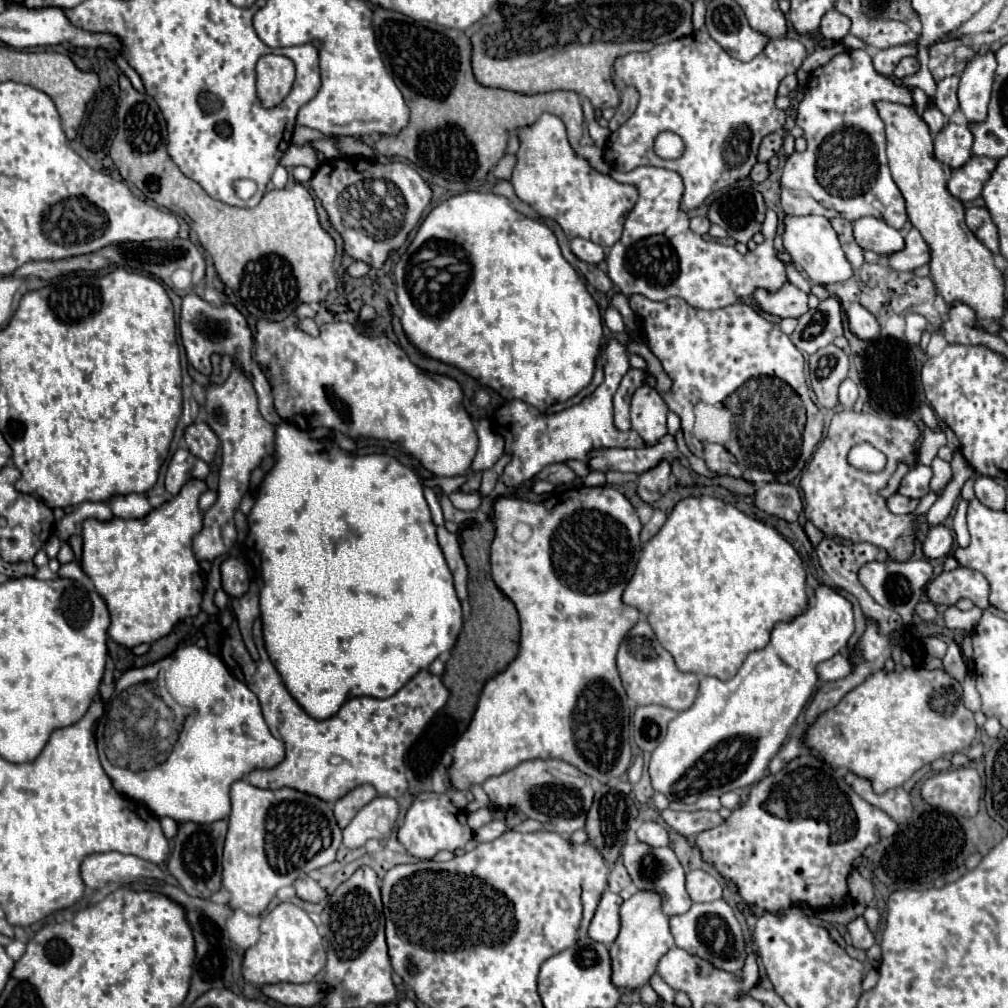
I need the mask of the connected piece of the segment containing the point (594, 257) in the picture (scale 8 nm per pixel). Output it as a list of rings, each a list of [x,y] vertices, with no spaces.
[[[575,237],[571,239],[571,251],[581,259],[581,261],[587,261],[587,263],[601,263],[603,257],[605,257],[605,251],[601,245],[593,243],[593,241],[587,241],[587,239],[581,239],[581,237]]]

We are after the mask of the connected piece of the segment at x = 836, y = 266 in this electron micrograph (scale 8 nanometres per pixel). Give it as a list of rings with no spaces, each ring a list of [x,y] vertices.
[[[805,215],[805,217],[789,217],[783,219],[783,245],[785,251],[791,255],[791,259],[807,273],[811,283],[829,285],[835,281],[845,281],[853,275],[853,269],[849,261],[845,259],[845,253],[839,245],[837,233],[833,231],[827,217],[821,215]]]

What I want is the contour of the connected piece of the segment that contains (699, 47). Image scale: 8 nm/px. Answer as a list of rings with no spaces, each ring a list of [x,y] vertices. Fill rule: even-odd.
[[[701,29],[689,37],[655,45],[647,53],[629,53],[625,57],[619,57],[615,61],[615,77],[613,77],[617,87],[623,89],[627,85],[635,85],[641,99],[633,115],[617,131],[609,135],[605,143],[605,161],[619,171],[631,171],[639,165],[655,165],[677,171],[685,183],[683,209],[689,211],[699,207],[713,191],[723,189],[735,183],[737,179],[747,177],[753,165],[757,163],[757,153],[763,137],[785,125],[785,111],[775,107],[777,87],[785,75],[795,73],[801,67],[805,55],[807,55],[805,47],[797,39],[785,37],[785,39],[771,39],[771,43],[757,57],[745,63],[725,53],[719,47],[719,43],[709,37],[707,29]],[[727,115],[733,115],[733,123],[725,121]],[[667,129],[677,133],[685,143],[685,151],[679,159],[655,157],[653,141],[657,133]]]

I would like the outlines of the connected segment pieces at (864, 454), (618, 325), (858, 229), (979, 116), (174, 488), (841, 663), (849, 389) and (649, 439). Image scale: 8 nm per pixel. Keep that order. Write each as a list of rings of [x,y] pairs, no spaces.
[[[869,443],[855,445],[849,451],[849,463],[857,469],[863,469],[863,473],[878,473],[885,467],[885,455],[871,447]]]
[[[609,307],[609,309],[605,311],[605,323],[607,323],[607,327],[609,327],[611,331],[615,331],[615,333],[625,331],[623,317],[621,317],[621,313],[619,313],[615,307]]]
[[[861,217],[853,221],[853,237],[859,247],[871,249],[877,255],[889,255],[903,249],[901,231],[893,229],[877,217]]]
[[[985,53],[977,55],[971,63],[967,63],[961,75],[959,109],[965,113],[969,123],[981,123],[987,117],[995,67],[997,67],[995,55]]]
[[[177,449],[169,461],[165,473],[165,489],[171,495],[177,495],[179,489],[191,479],[205,479],[209,473],[209,465],[199,457],[193,457],[187,449]]]
[[[837,653],[837,655],[833,655],[831,659],[827,659],[827,661],[823,661],[823,663],[819,663],[817,665],[817,675],[819,675],[819,679],[821,681],[837,681],[837,679],[843,679],[843,677],[847,677],[851,673],[851,663],[849,663],[849,659],[845,657],[845,655],[841,655],[841,653]]]
[[[845,379],[839,387],[839,403],[845,409],[851,409],[853,403],[857,401],[857,397],[859,397],[859,385],[853,379]]]
[[[641,385],[631,399],[631,425],[643,437],[647,445],[657,443],[665,433],[667,405],[659,391],[649,385]]]

